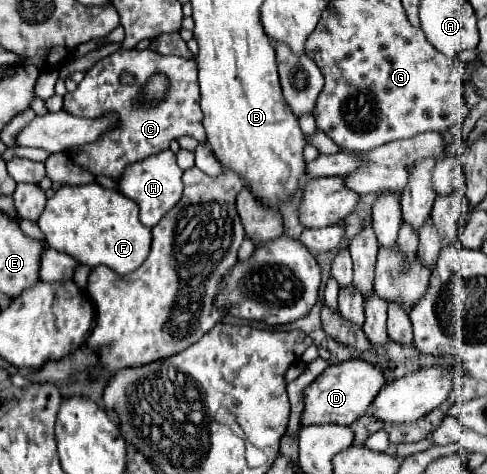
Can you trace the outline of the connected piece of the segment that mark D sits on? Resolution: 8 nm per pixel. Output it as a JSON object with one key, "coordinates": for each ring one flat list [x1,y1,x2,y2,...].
{"coordinates":[[350,359,346,363,330,365,304,389,304,411,300,425,350,425,366,413,366,407,374,401,374,395,378,395,382,385,382,371,378,371,372,363]]}

